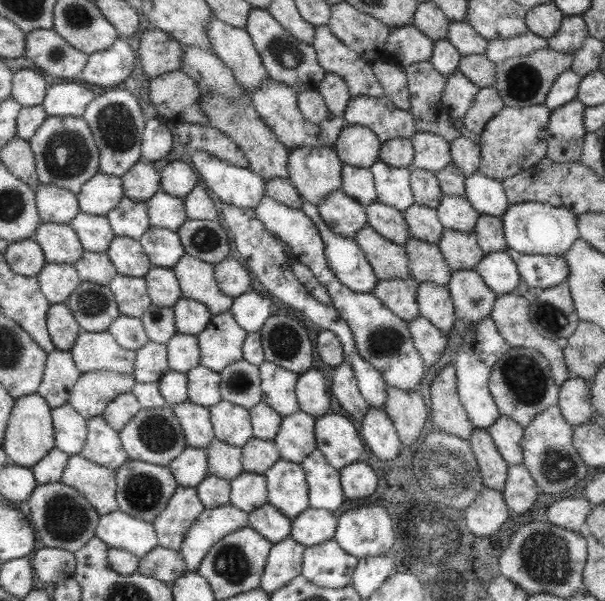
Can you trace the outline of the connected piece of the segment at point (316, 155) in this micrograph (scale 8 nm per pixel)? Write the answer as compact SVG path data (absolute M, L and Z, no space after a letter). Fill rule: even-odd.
M303 147L290 151L290 178L302 197L315 205L321 205L337 190L342 190L342 159L334 147Z

